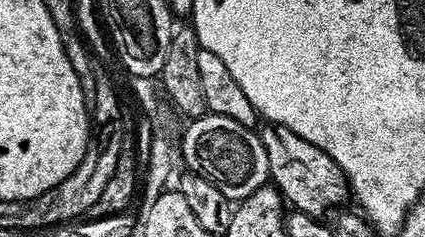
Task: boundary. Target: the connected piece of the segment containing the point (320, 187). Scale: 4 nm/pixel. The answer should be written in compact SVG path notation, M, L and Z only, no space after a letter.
M263 124L257 133L265 148L265 156L269 160L269 178L276 190L283 195L283 201L288 207L298 213L308 214L310 218L322 219L323 214L330 215L349 198L347 178L341 168L317 144L309 144L309 140L301 140L297 132L289 132L289 128L274 124Z

